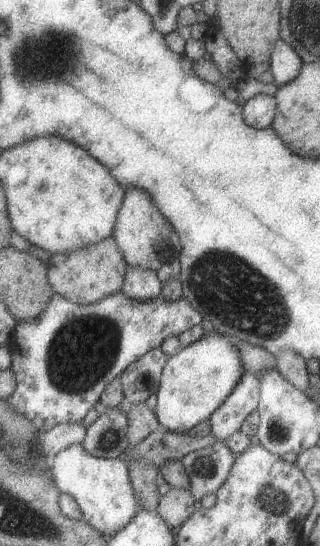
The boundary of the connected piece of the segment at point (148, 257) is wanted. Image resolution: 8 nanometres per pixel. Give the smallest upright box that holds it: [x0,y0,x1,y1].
[113,188,182,283]

